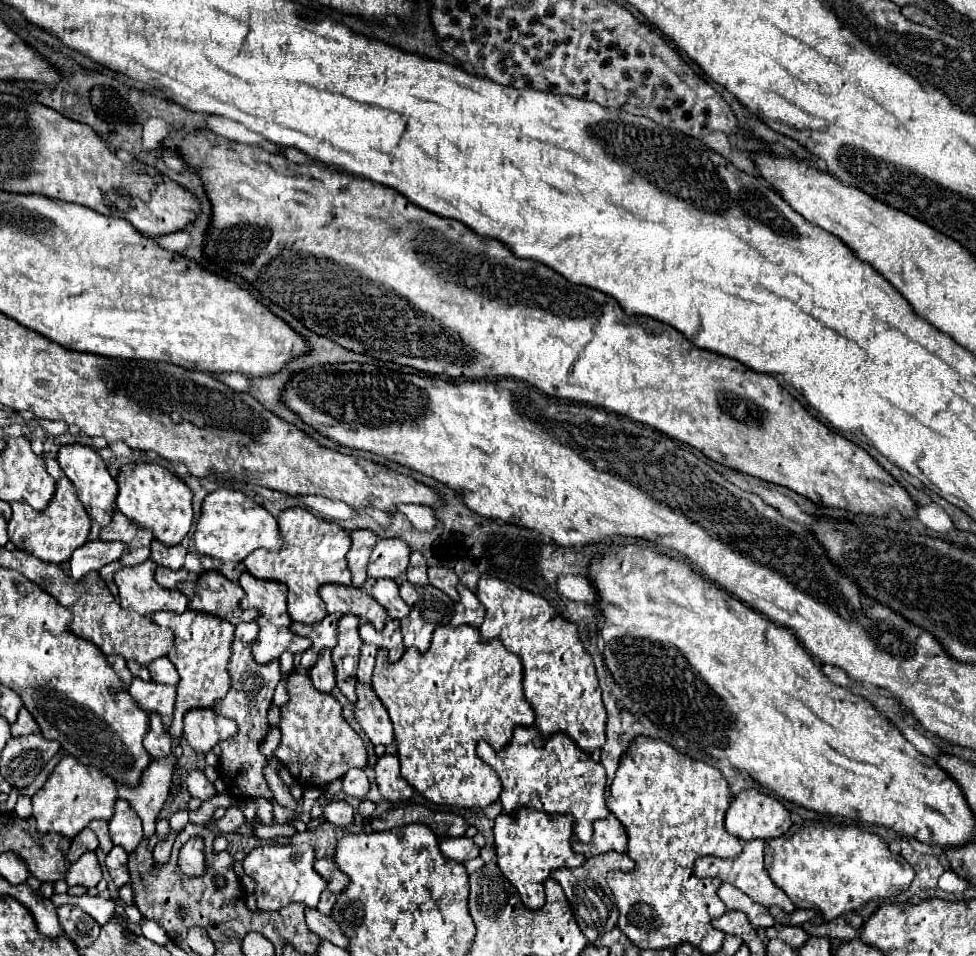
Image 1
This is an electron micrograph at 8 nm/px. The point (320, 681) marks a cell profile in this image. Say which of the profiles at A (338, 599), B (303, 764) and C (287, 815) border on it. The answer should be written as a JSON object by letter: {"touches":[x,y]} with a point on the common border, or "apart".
{"A":"apart","B":{"touches":[315,686]},"C":"apart"}

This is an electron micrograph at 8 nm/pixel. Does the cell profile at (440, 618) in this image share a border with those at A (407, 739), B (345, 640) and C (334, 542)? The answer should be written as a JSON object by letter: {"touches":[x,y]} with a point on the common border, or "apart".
{"A":{"touches":[430,641]},"B":"apart","C":"apart"}

